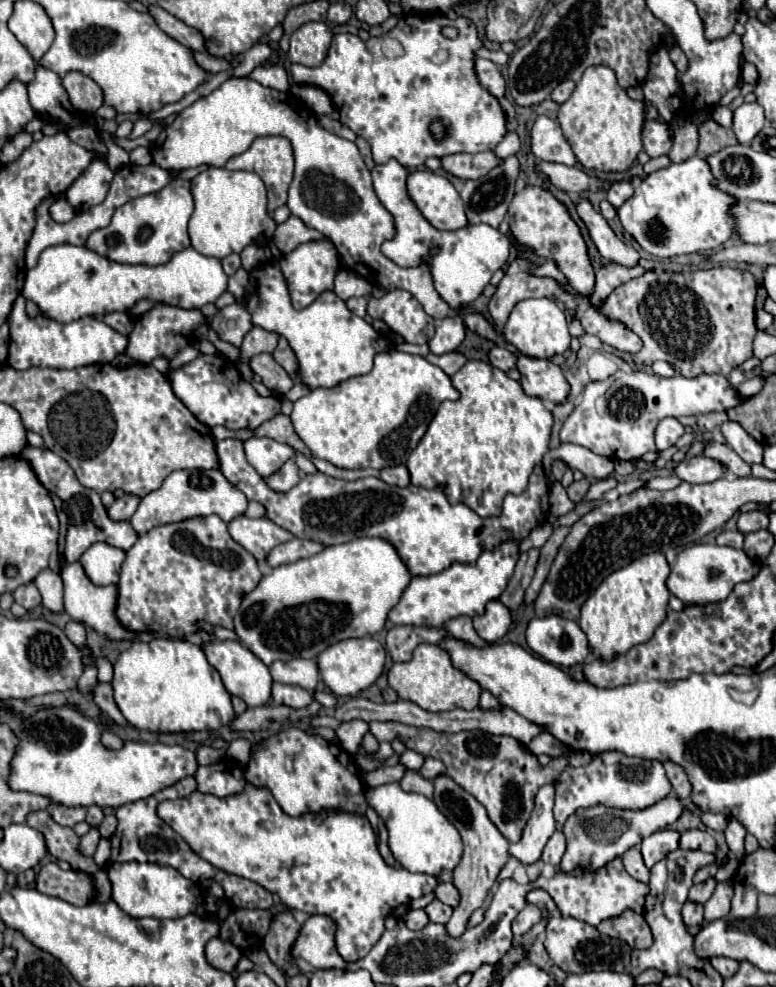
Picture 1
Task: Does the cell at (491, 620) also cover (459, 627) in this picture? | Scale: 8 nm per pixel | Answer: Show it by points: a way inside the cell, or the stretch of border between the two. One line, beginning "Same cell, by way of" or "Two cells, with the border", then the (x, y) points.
Two cells, with the border (473, 618), (474, 629), (476, 629), (476, 633), (478, 633), (478, 635), (480, 635), (480, 637), (484, 641), (486, 641), (486, 643), (490, 644)

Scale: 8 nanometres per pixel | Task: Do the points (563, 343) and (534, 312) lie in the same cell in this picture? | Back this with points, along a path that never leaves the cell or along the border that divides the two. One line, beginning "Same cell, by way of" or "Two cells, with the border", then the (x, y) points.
Same cell, by way of (553, 344)

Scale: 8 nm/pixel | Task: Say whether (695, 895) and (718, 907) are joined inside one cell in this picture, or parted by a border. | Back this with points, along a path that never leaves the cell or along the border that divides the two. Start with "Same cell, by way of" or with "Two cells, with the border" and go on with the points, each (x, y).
Two cells, with the border (703, 904), (706, 903), (706, 901), (708, 901), (708, 899), (710, 899), (710, 897), (712, 896), (712, 893), (714, 892), (717, 883)

